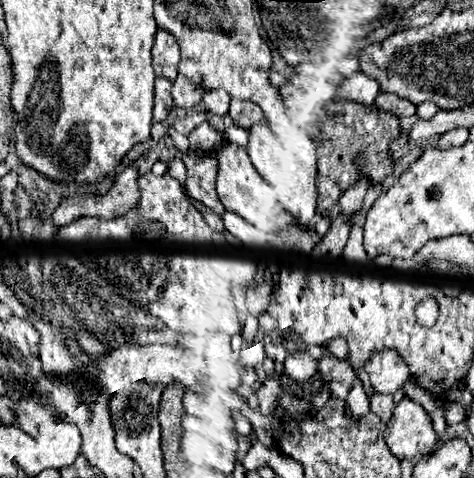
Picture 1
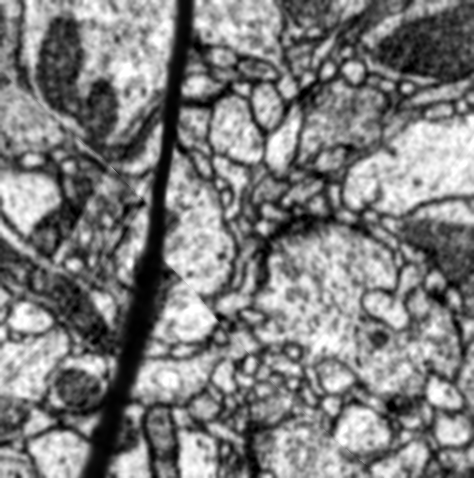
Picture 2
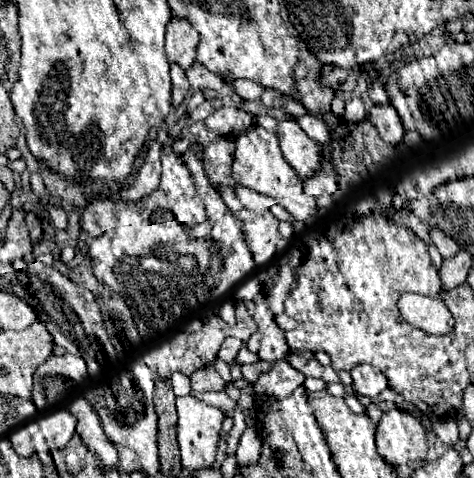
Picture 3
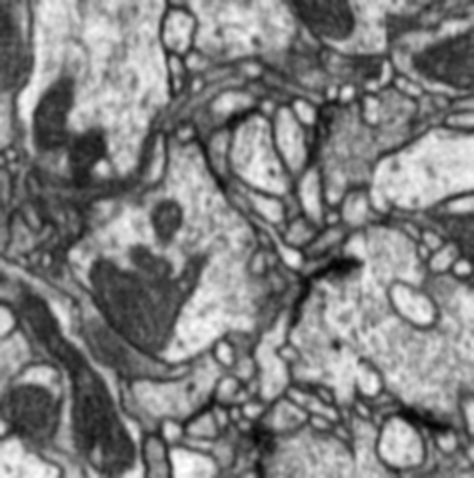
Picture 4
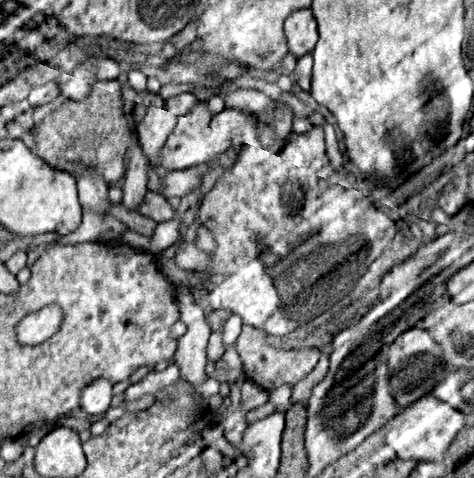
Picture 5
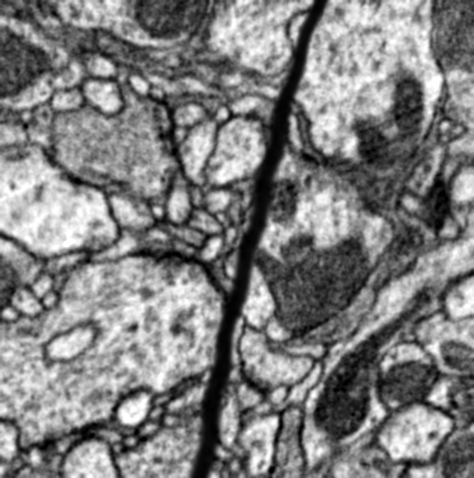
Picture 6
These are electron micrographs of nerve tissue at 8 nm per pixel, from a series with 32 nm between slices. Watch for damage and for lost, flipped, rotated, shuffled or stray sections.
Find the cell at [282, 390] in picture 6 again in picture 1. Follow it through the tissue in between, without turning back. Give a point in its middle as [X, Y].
[196, 407]

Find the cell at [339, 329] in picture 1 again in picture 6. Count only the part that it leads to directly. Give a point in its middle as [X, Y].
[168, 318]

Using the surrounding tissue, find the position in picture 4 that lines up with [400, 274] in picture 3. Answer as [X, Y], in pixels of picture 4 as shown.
[389, 265]

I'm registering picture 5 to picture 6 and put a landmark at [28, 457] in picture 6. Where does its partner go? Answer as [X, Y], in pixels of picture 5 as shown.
[2, 450]

